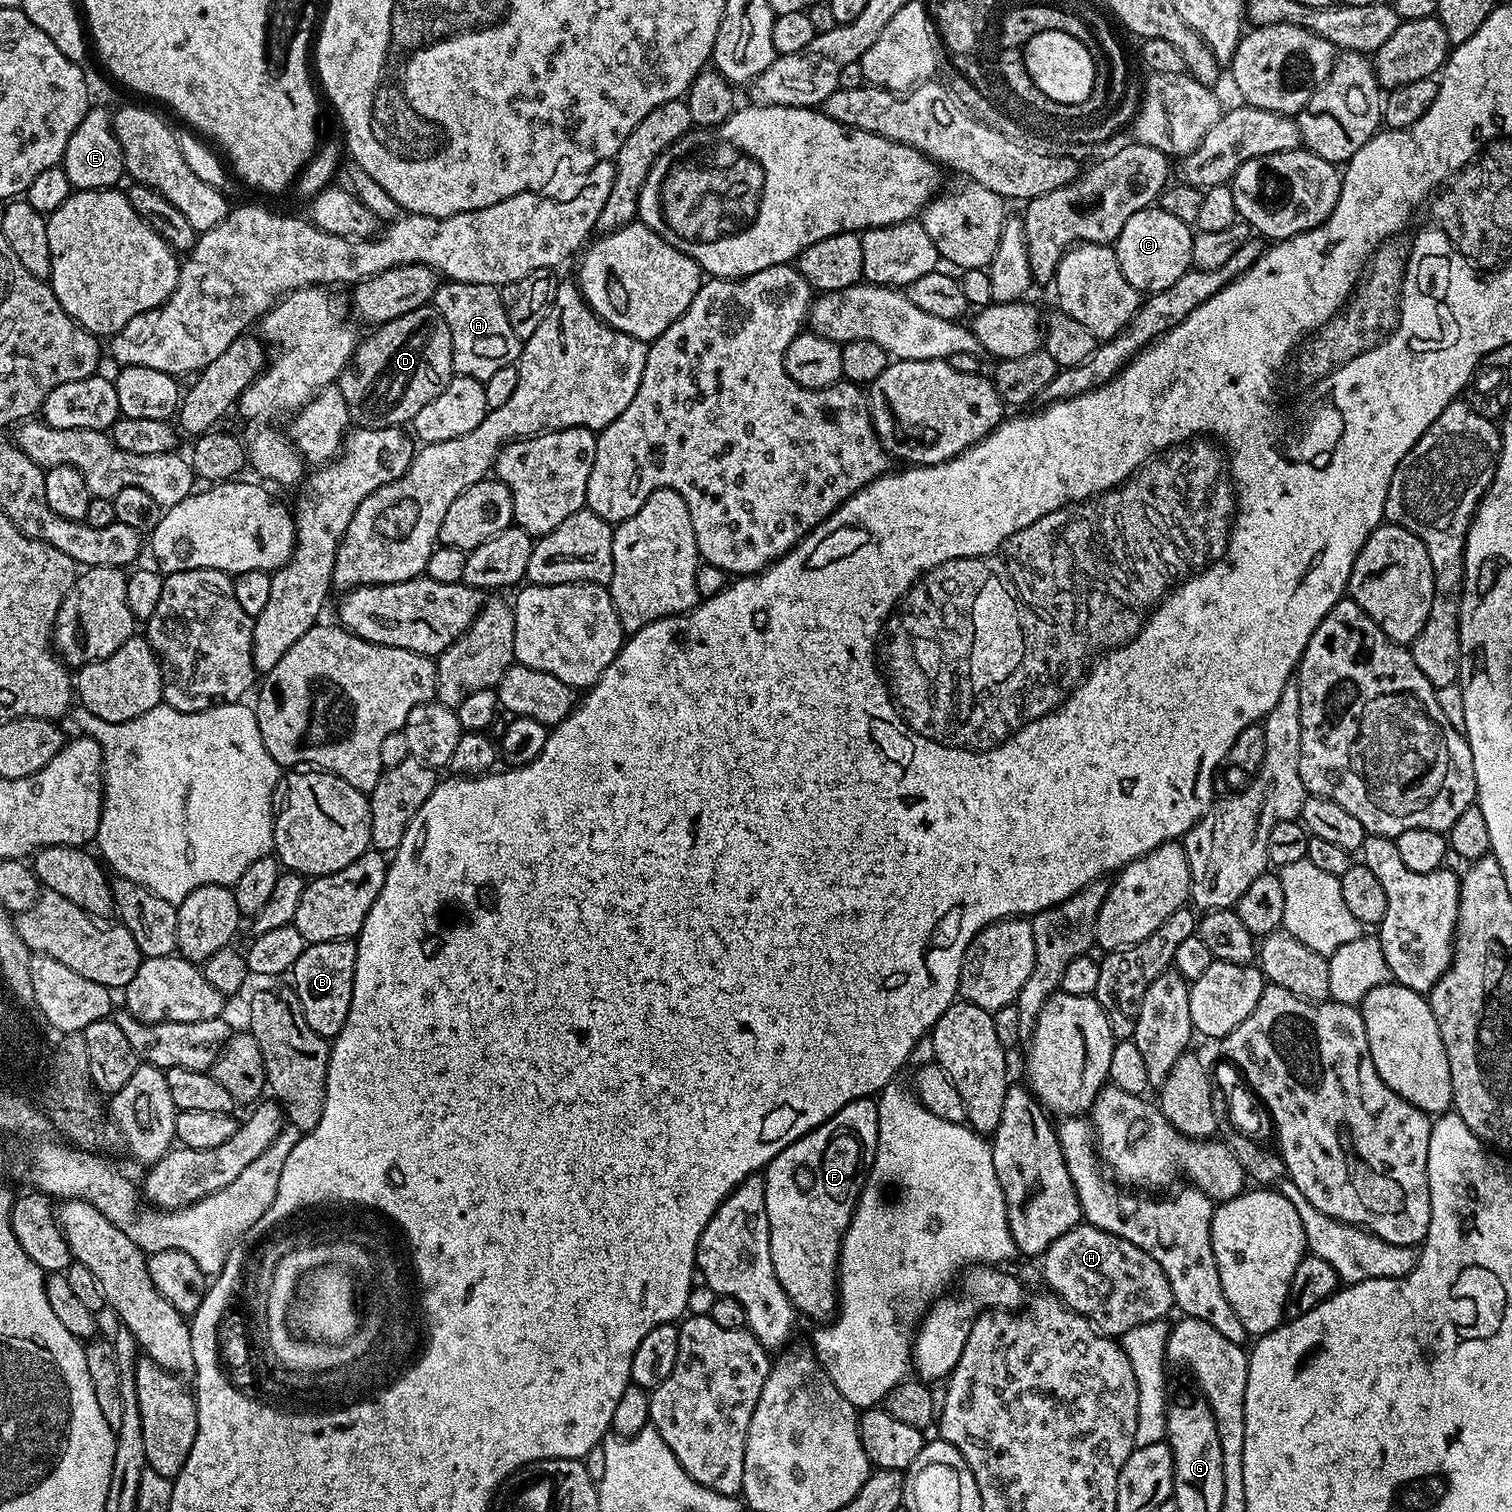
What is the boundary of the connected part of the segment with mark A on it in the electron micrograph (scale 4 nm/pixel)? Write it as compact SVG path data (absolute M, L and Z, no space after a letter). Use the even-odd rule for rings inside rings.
M444 282L437 287L434 307L446 318L446 326L450 326L452 335L452 370L461 376L469 376L475 380L488 380L494 370L502 370L515 365L520 359L522 341L514 334L510 326L510 318L504 309L500 297L500 288L495 284L461 284Z

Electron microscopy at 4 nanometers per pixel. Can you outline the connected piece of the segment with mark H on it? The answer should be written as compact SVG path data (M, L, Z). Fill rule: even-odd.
M1087 1222L1076 1225L1061 1238L1055 1239L1044 1252L1041 1263L1044 1278L1051 1287L1049 1289L1060 1297L1069 1311L1087 1317L1097 1331L1113 1338L1140 1324L1165 1319L1169 1310L1175 1307L1169 1279L1154 1258L1134 1243L1118 1238L1108 1231L1093 1228Z

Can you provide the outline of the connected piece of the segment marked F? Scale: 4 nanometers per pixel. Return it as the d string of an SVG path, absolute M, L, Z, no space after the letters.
M872 1098L851 1100L813 1132L786 1146L763 1173L774 1274L778 1274L778 1282L782 1282L782 1290L786 1290L797 1313L820 1320L816 1322L827 1321L838 1308L840 1244L874 1166L878 1146L876 1106Z

